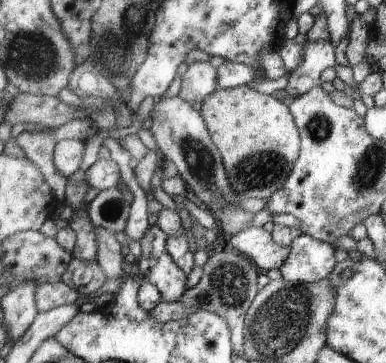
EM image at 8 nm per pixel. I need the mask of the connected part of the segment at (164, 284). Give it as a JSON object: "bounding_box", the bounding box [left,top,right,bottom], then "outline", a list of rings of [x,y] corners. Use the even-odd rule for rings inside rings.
{"bounding_box":[135,226,187,302],"outline":[[[150,226],[145,236],[139,241],[141,243],[141,257],[135,261],[139,267],[139,273],[145,280],[154,284],[160,292],[162,301],[173,302],[187,290],[187,275],[174,263],[166,249],[167,235],[157,226]]]}

